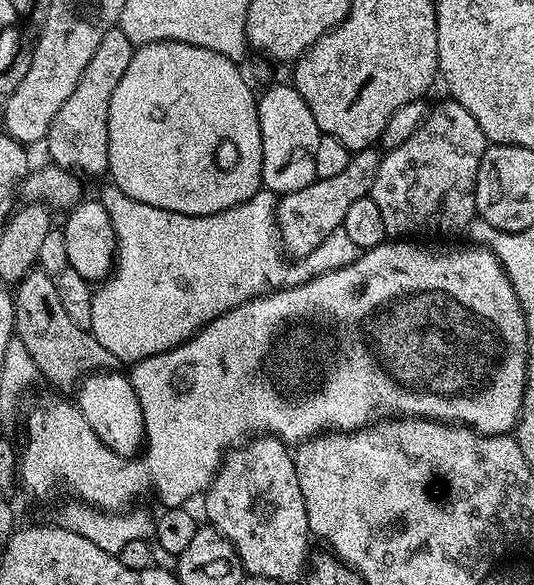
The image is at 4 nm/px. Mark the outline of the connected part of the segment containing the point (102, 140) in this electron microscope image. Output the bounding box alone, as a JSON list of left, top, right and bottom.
[43,28,134,176]

